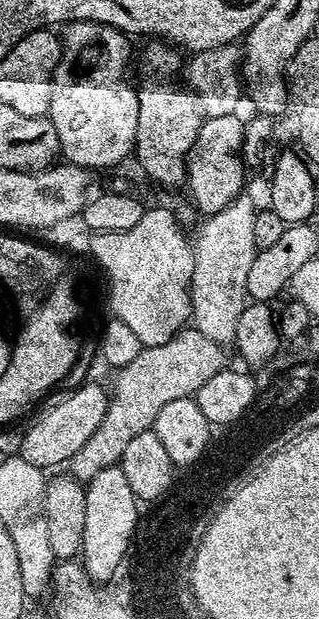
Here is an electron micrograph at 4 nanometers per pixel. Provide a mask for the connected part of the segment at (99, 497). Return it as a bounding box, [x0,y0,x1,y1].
[79,466,139,582]

